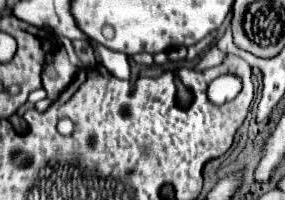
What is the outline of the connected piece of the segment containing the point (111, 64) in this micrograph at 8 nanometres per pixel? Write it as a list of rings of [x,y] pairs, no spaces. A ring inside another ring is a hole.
[[[95,44],[95,54],[97,58],[101,60],[101,64],[115,76],[115,78],[121,78],[121,80],[129,80],[129,60],[123,52],[115,52],[115,50],[109,50],[101,44]]]

